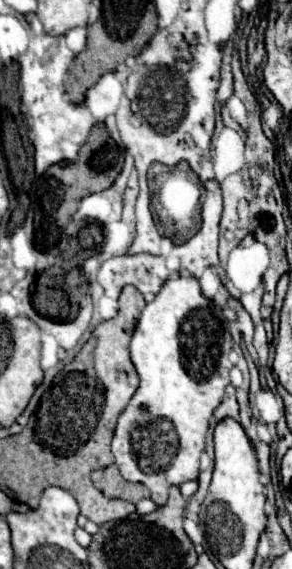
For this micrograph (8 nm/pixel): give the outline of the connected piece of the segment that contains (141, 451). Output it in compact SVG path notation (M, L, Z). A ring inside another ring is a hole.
M177 277L169 279L155 295L155 299L143 309L135 333L131 337L129 351L131 361L139 371L139 389L117 419L111 447L123 479L147 485L151 491L151 501L155 505L165 505L167 491L171 485L181 485L183 481L195 479L199 475L199 455L205 449L205 433L209 429L209 419L215 407L221 403L225 387L229 385L229 371L233 367L231 333L227 333L225 329L221 309L215 305L215 301L207 299L201 293L199 281L195 277ZM159 427L173 427L179 443L173 443L173 429Z

